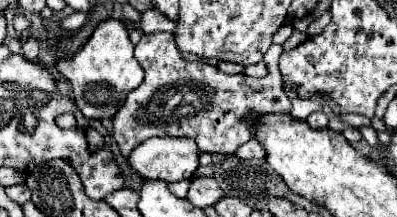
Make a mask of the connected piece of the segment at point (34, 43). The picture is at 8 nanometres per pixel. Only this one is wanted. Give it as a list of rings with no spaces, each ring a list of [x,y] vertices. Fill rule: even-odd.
[[[29,38],[23,44],[23,56],[25,58],[37,58],[39,56],[39,48],[41,48],[41,40],[39,38]]]

